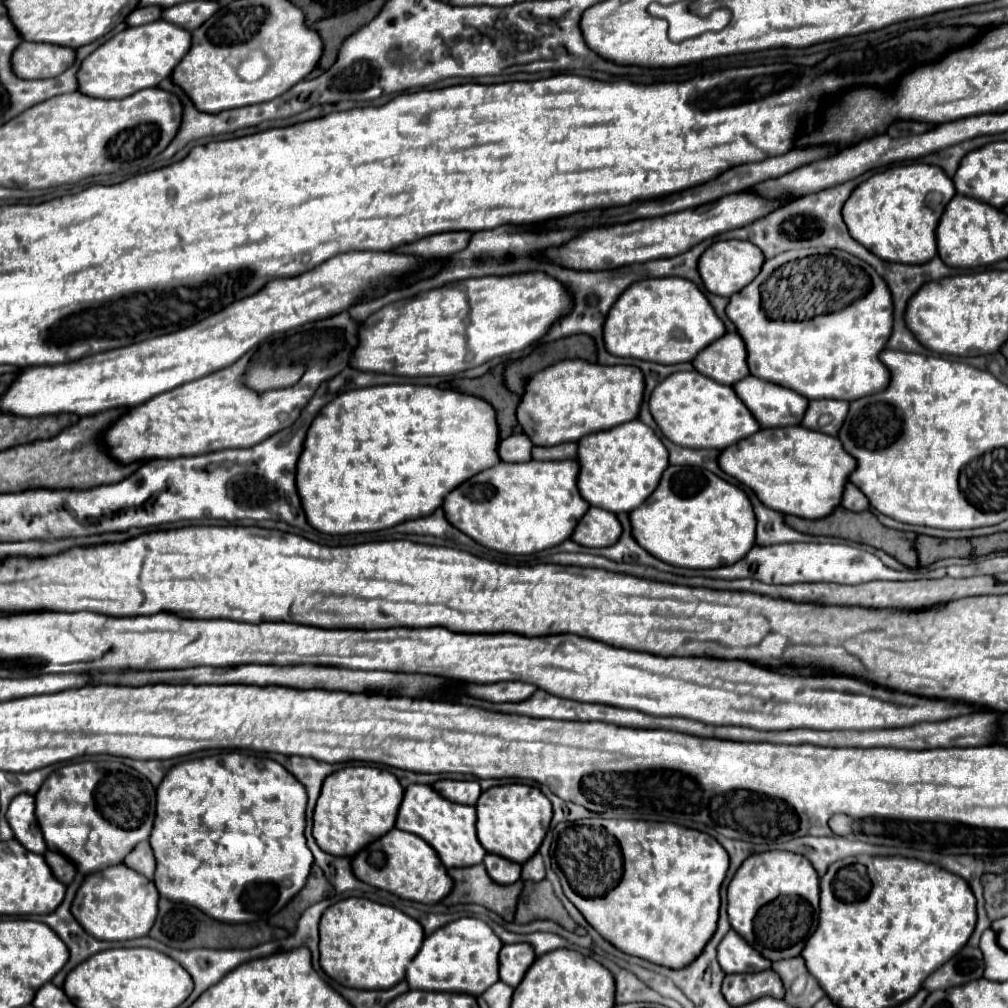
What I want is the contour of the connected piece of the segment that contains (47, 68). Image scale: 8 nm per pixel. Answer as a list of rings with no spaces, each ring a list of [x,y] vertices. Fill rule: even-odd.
[[[22,42],[12,52],[12,72],[24,80],[54,78],[74,64],[74,50],[54,44]]]

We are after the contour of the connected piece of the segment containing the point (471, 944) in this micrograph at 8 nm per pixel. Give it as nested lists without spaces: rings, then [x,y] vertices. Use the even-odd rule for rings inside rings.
[[[460,918],[424,938],[420,952],[414,956],[406,970],[406,982],[410,990],[464,992],[480,996],[498,980],[500,948],[500,938],[492,932],[492,928],[486,922],[478,918]]]

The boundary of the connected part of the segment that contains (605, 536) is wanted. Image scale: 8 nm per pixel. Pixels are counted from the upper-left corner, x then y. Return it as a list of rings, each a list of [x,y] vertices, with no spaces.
[[[588,508],[584,518],[576,524],[576,530],[572,532],[572,540],[588,546],[588,548],[604,548],[612,546],[622,534],[622,526],[614,514],[608,514],[608,510],[600,508]]]

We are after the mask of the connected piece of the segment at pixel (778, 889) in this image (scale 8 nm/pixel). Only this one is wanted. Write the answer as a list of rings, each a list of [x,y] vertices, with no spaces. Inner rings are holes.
[[[772,850],[772,852],[762,852],[762,854],[752,854],[750,858],[744,860],[744,864],[738,868],[734,874],[730,886],[728,886],[728,916],[732,928],[746,938],[746,942],[752,942],[752,918],[756,912],[776,900],[778,896],[802,896],[816,898],[816,870],[808,862],[808,858],[794,854],[794,852],[784,852],[784,850]]]

